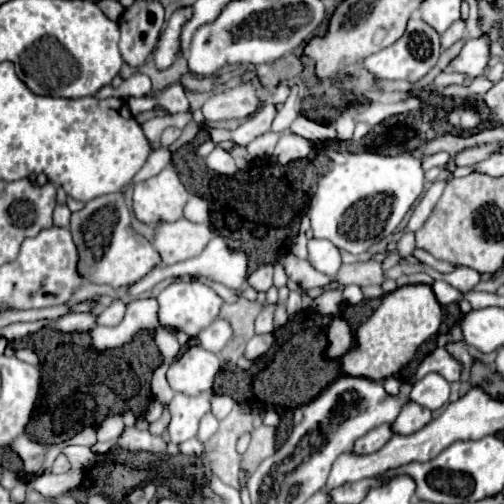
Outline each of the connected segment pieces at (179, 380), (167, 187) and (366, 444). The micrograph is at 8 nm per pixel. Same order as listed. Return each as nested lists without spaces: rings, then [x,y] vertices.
[[[192,345],[184,351],[180,359],[176,359],[166,373],[168,385],[186,395],[196,395],[200,391],[210,391],[214,385],[214,377],[220,371],[222,359],[216,353],[202,349],[200,345]]]
[[[166,167],[158,175],[134,185],[134,215],[146,225],[156,223],[156,219],[168,219],[170,223],[184,217],[182,209],[188,197],[190,193],[180,183],[178,173]]]
[[[380,425],[380,427],[368,431],[364,437],[360,437],[354,443],[354,449],[352,451],[356,451],[356,453],[372,453],[372,451],[378,451],[380,447],[384,447],[384,443],[388,443],[390,437],[392,437],[390,425]]]

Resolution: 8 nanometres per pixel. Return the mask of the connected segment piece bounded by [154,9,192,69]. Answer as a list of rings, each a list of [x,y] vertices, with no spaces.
[[[182,9],[182,11],[176,11],[170,17],[168,27],[166,27],[164,35],[158,41],[158,49],[154,51],[154,61],[156,61],[156,67],[158,69],[166,69],[166,67],[172,65],[174,55],[176,55],[178,45],[180,45],[180,29],[182,29],[182,23],[186,19],[190,19],[190,15],[192,15],[192,9]]]

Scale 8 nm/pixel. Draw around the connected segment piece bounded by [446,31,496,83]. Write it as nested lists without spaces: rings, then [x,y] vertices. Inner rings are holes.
[[[496,31],[488,33],[484,39],[468,39],[464,49],[460,51],[460,55],[456,59],[450,61],[450,65],[446,67],[446,71],[460,71],[466,73],[468,79],[464,83],[470,83],[472,77],[482,75],[484,67],[488,63],[488,39],[496,39]]]

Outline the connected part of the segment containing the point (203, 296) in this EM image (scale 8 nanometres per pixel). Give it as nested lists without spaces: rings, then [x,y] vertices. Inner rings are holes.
[[[186,281],[186,283],[172,283],[170,287],[166,287],[158,295],[158,303],[160,303],[158,319],[164,327],[176,329],[182,333],[186,331],[186,335],[196,337],[204,327],[208,327],[208,323],[212,323],[218,317],[220,307],[224,305],[224,299],[210,285],[202,281]]]

